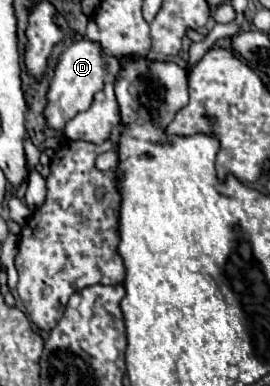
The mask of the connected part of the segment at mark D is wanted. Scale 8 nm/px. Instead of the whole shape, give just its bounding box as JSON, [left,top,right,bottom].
[45,40,119,130]

